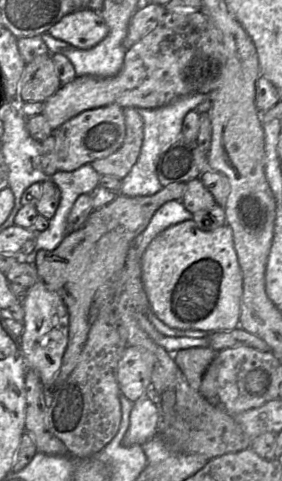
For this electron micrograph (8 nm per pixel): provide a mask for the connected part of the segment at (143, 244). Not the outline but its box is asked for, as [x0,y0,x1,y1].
[136,200,193,258]

